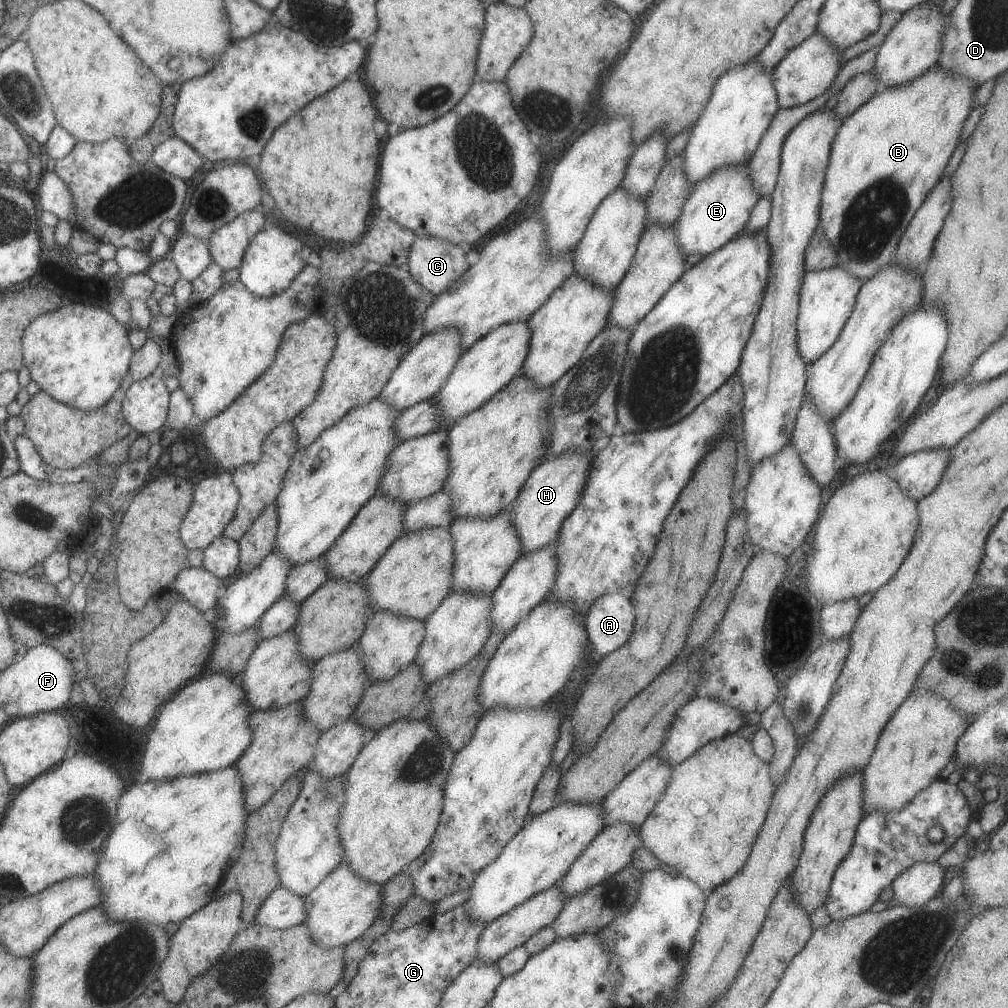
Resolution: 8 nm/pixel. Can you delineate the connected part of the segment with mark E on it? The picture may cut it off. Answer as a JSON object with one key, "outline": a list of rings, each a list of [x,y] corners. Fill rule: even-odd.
{"outline":[[[747,164],[721,166],[692,188],[682,214],[674,224],[679,245],[686,256],[699,253],[704,258],[745,230],[752,209],[761,199]]]}

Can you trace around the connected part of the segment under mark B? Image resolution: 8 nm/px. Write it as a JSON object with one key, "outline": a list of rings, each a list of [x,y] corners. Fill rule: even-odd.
{"outline":[[[936,65],[930,71],[926,72],[926,74],[922,74],[922,77],[918,76],[918,78],[914,78],[914,82],[908,82],[908,84],[902,84],[902,86],[896,86],[896,88],[886,88],[886,90],[881,90],[879,93],[877,92],[869,102],[859,106],[849,117],[844,119],[831,148],[820,203],[821,221],[819,226],[836,249],[836,265],[843,266],[845,269],[849,270],[849,273],[858,277],[862,282],[866,282],[866,279],[870,280],[884,264],[895,260],[895,250],[898,248],[900,238],[908,229],[916,212],[918,212],[922,204],[924,204],[924,200],[928,197],[928,194],[939,184],[940,177],[950,158],[952,158],[952,154],[954,154],[958,142],[960,142],[962,126],[964,126],[966,118],[968,118],[969,114],[973,111],[972,106],[974,106],[974,93],[976,90],[977,88],[974,86],[974,82],[970,82],[968,78],[964,78],[964,76],[954,78],[952,74],[948,74],[946,70],[942,70],[940,66]]]}

